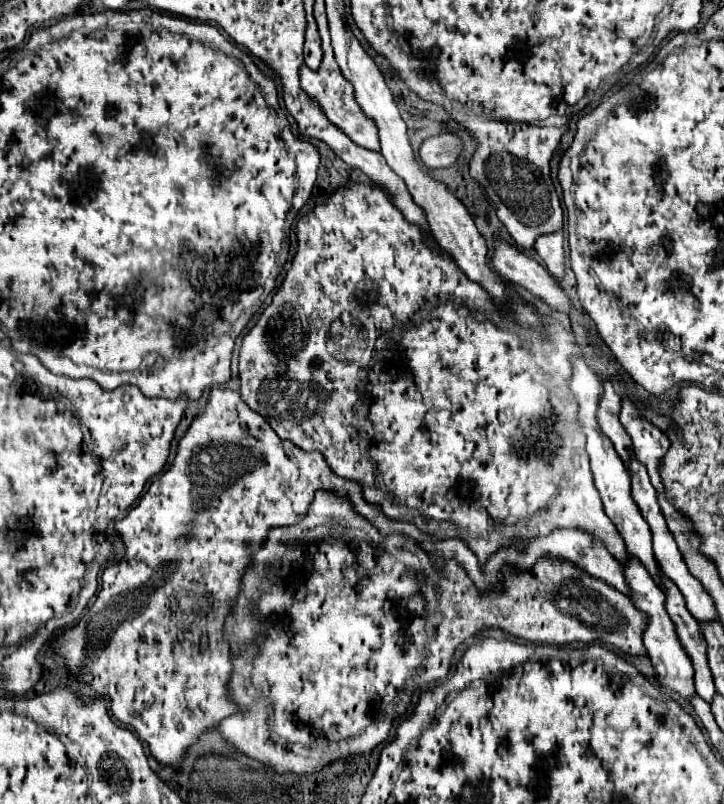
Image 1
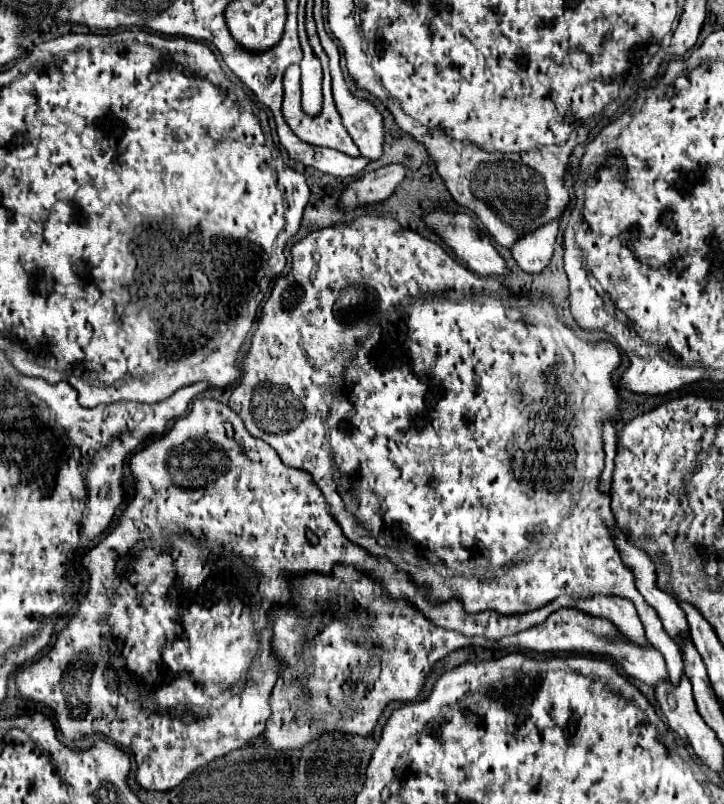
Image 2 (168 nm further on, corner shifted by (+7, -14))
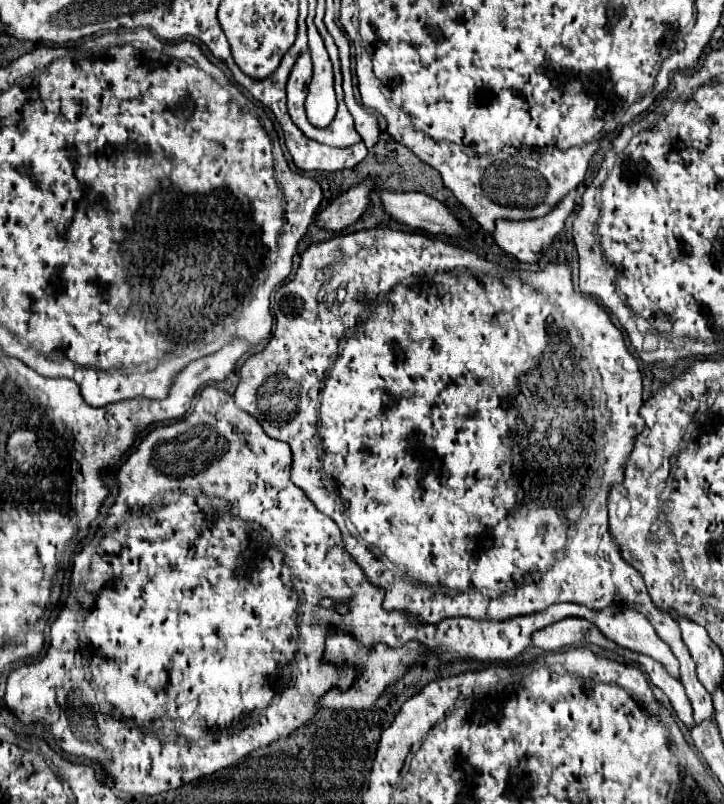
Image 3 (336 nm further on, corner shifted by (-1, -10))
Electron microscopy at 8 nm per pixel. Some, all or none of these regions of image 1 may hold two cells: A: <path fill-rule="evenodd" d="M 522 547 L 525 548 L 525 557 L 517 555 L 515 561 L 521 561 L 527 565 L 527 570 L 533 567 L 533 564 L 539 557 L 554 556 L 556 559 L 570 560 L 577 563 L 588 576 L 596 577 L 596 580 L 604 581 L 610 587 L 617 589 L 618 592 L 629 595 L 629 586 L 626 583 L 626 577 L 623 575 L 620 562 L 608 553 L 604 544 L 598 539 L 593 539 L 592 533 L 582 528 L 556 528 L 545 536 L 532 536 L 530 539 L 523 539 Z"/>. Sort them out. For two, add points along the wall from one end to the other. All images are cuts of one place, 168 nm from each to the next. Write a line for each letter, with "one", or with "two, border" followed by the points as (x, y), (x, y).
A: one

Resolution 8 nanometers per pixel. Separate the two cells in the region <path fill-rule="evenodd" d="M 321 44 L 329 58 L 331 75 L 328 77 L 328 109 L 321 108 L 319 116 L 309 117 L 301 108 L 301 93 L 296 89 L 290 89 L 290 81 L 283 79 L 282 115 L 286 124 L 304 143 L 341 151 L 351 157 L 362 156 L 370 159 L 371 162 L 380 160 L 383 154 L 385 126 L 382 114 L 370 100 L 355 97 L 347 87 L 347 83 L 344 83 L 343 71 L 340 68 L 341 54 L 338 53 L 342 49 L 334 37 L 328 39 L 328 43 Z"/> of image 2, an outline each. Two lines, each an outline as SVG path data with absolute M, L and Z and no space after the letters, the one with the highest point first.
M334 37L328 39L328 43L321 43L324 52L327 53L329 58L329 73L331 75L331 91L332 95L342 118L342 124L346 127L348 134L354 140L354 144L357 145L362 157L370 159L370 161L380 160L383 154L384 146L384 123L382 114L377 111L376 106L367 99L355 97L351 93L347 83L344 83L343 71L340 68L340 53L342 51L338 42L334 40Z
M328 77L328 109L321 108L321 113L317 117L309 117L304 113L300 104L301 93L298 93L296 89L290 89L290 81L288 79L283 79L283 89L282 115L288 127L292 129L293 134L296 134L301 141L316 147L341 151L346 155L351 155L351 157L361 156L357 145L354 144L354 140L352 140L346 127L342 124L342 118L338 113L331 91L331 77Z

